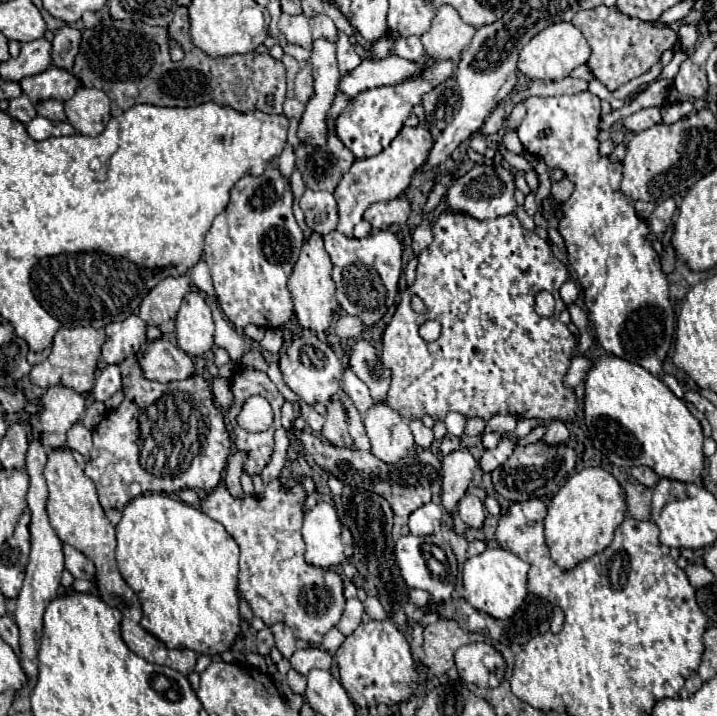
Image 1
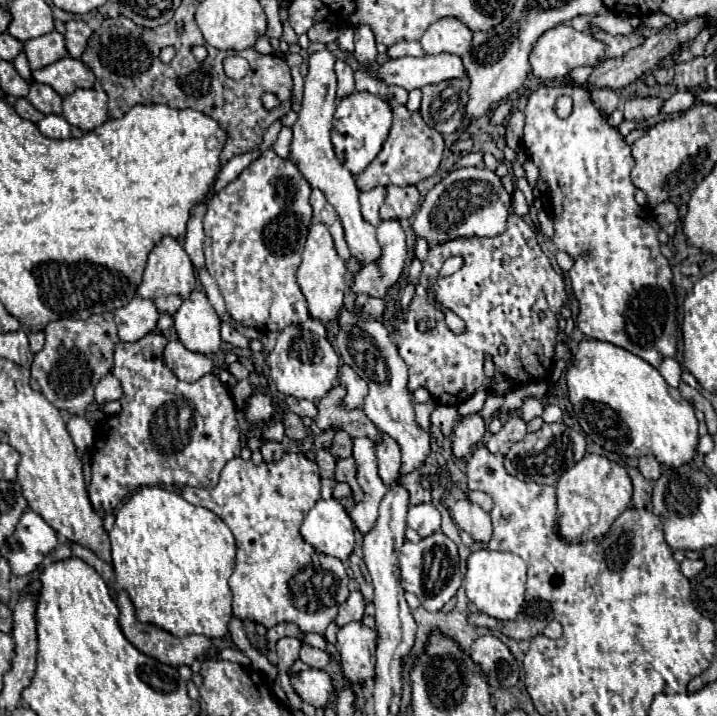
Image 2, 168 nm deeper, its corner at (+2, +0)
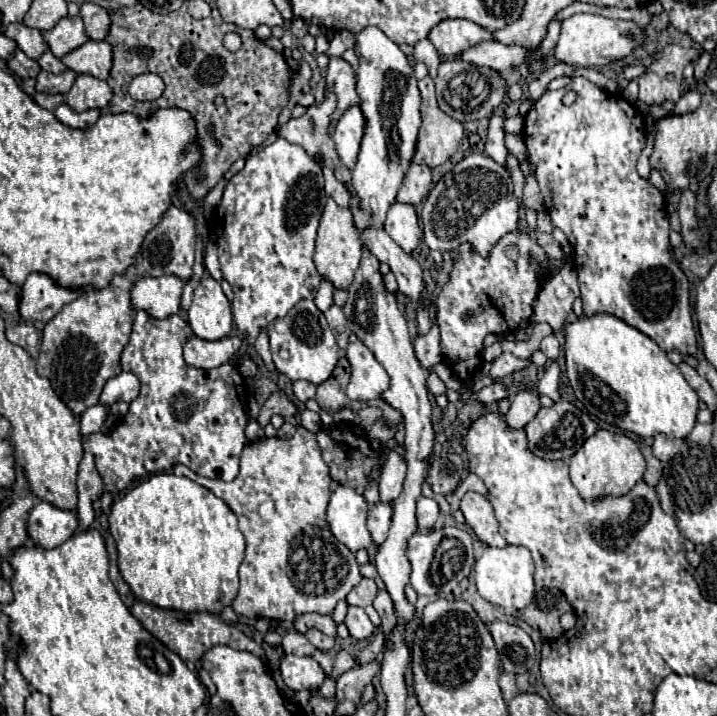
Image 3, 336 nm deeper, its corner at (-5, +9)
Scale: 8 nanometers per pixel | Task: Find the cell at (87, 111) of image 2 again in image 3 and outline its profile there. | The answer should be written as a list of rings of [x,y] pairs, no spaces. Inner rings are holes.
[[[81,74],[75,78],[73,88],[67,94],[67,104],[75,112],[85,112],[85,110],[107,110],[109,102],[113,98],[113,90],[109,88],[107,82],[97,80],[89,74]]]

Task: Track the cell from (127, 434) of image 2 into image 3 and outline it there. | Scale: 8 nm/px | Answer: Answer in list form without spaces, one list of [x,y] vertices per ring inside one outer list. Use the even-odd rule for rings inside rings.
[[[137,312],[133,332],[121,354],[120,363],[122,370],[132,372],[139,378],[141,392],[129,404],[129,412],[125,414],[125,418],[109,434],[93,434],[83,442],[85,450],[95,456],[95,466],[103,480],[105,492],[123,492],[133,484],[135,478],[169,472],[175,464],[185,464],[199,476],[219,478],[225,482],[231,482],[237,476],[239,456],[247,444],[247,386],[233,364],[223,364],[213,370],[199,370],[187,366],[183,360],[183,344],[191,336],[193,332],[189,324],[177,314],[167,316],[163,320],[155,320],[145,312]]]

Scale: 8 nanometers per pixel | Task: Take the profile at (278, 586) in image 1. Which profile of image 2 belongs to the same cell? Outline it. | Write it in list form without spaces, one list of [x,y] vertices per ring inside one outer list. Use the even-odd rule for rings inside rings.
[[[284,453],[280,461],[262,461],[254,465],[252,459],[244,461],[242,457],[234,457],[222,469],[220,481],[212,489],[198,489],[198,487],[182,487],[180,495],[190,501],[192,505],[204,505],[212,513],[216,513],[234,533],[236,539],[236,567],[230,577],[230,589],[234,595],[232,613],[238,619],[250,619],[254,623],[264,625],[266,629],[282,623],[292,621],[298,623],[304,633],[324,633],[326,627],[334,621],[338,613],[340,601],[348,597],[348,575],[344,565],[328,557],[324,553],[316,553],[312,545],[308,545],[300,537],[300,525],[306,513],[316,505],[320,499],[320,469],[316,461],[308,459],[302,453]]]

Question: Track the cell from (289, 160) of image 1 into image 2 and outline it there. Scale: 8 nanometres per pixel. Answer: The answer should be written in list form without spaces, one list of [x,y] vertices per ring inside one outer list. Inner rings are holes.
[[[282,127],[282,131],[278,133],[276,143],[272,145],[272,149],[280,155],[280,157],[288,157],[290,155],[290,141],[292,141],[292,129],[290,127]]]

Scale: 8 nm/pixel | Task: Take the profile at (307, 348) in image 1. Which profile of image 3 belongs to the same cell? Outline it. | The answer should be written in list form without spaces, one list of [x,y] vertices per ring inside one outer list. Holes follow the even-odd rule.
[[[301,300],[299,304],[295,304],[295,308],[291,308],[285,318],[273,320],[267,330],[275,368],[289,380],[307,380],[319,386],[333,374],[341,352],[331,328],[327,326],[323,312],[317,310],[313,300]]]

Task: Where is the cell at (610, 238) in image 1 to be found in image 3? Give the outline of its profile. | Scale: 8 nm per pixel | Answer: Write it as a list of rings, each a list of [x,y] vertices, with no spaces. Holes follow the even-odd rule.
[[[575,76],[565,88],[555,92],[549,90],[533,104],[525,116],[523,140],[529,160],[537,164],[535,178],[539,182],[541,194],[545,196],[545,208],[551,216],[551,222],[567,234],[569,244],[575,248],[575,264],[585,316],[611,314],[649,336],[661,350],[669,352],[675,348],[683,354],[695,356],[697,336],[695,328],[691,326],[689,282],[673,258],[665,198],[635,170],[641,150],[645,148],[643,116],[625,98],[607,94],[587,78]],[[567,90],[575,90],[579,94],[573,106],[563,106],[561,102]]]

